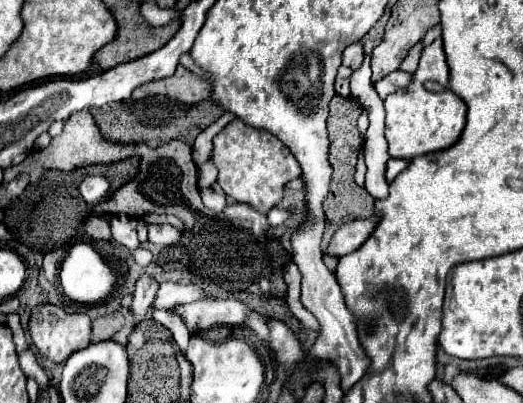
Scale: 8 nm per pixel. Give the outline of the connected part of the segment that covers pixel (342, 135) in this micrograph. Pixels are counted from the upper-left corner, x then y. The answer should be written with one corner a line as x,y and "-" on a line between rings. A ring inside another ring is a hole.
335,95
330,102
330,120
328,120
328,132
330,132
330,162
334,164
334,178
330,186
330,196
324,202
326,218
332,224
344,224
344,216
352,218
368,218
374,206
374,198
360,188
354,182
354,170
358,162
358,154
364,148
364,140
358,132
358,116
362,114
362,104
356,96

